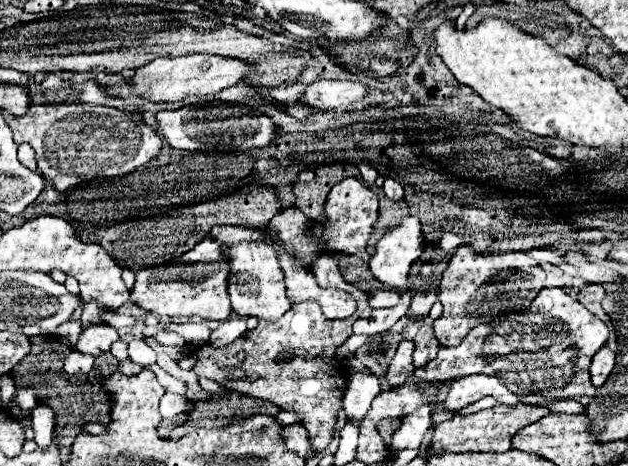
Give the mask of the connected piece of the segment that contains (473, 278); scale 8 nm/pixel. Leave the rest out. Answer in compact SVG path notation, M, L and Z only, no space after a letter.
M460 246L457 252L447 263L447 269L443 271L441 285L439 285L439 301L443 303L443 315L433 321L435 337L439 339L441 345L455 347L459 345L469 329L481 323L491 323L497 317L511 313L511 311L521 311L525 309L531 299L535 297L537 289L517 289L517 291L507 291L507 289L497 289L497 285L487 285L487 279L497 277L501 283L501 267L503 267L503 255L517 255L525 252L507 252L502 254L478 254L469 246Z

